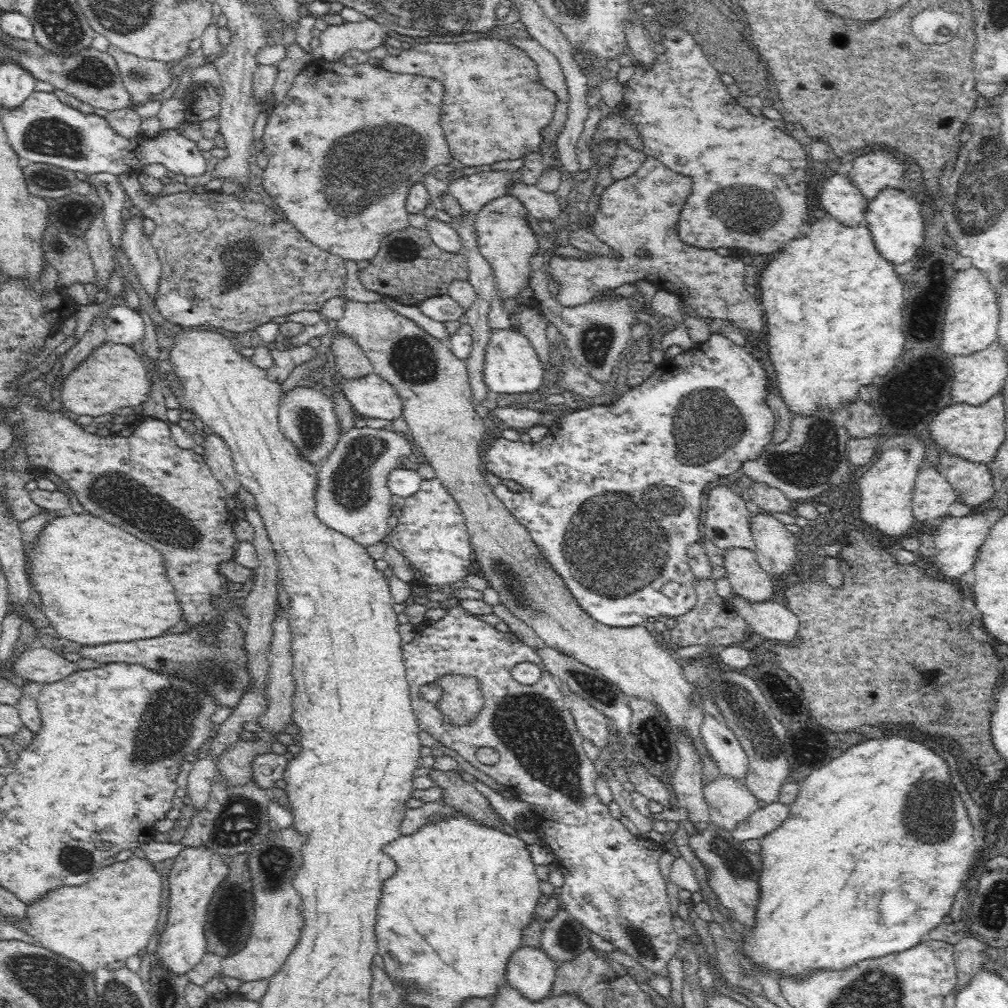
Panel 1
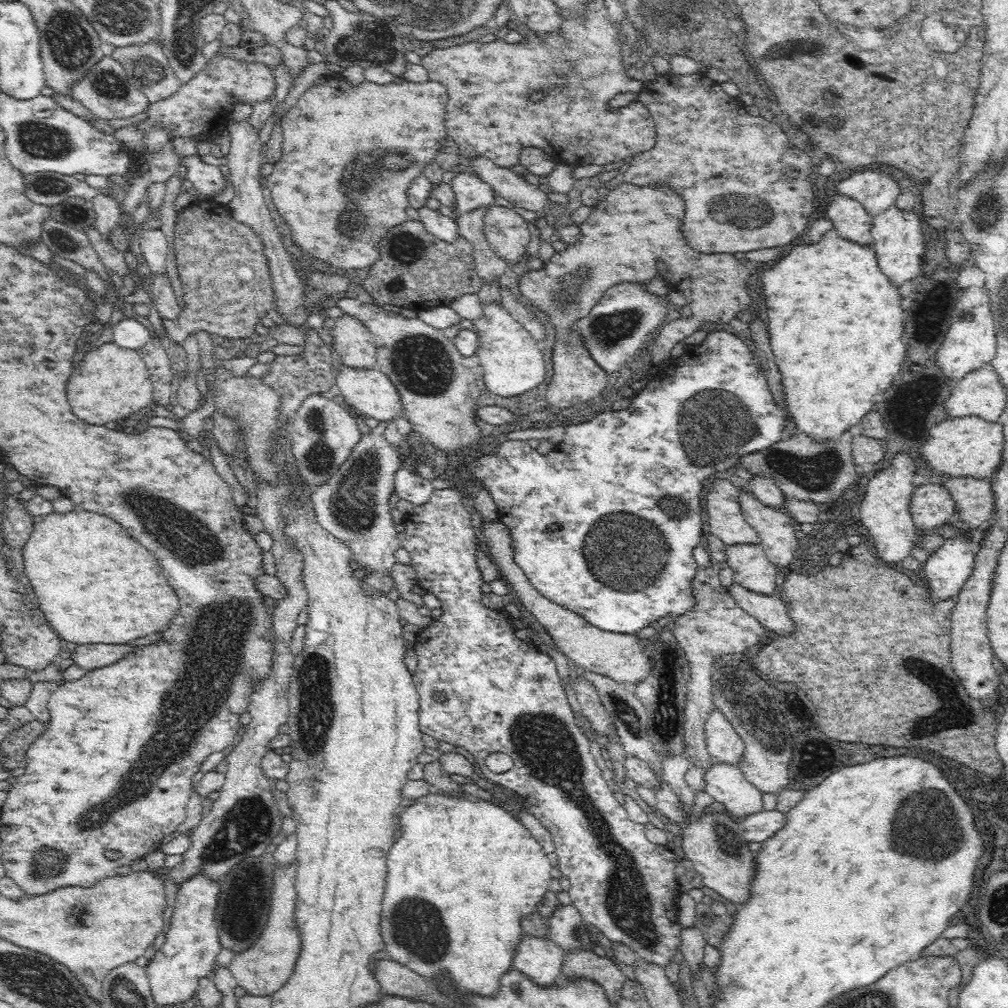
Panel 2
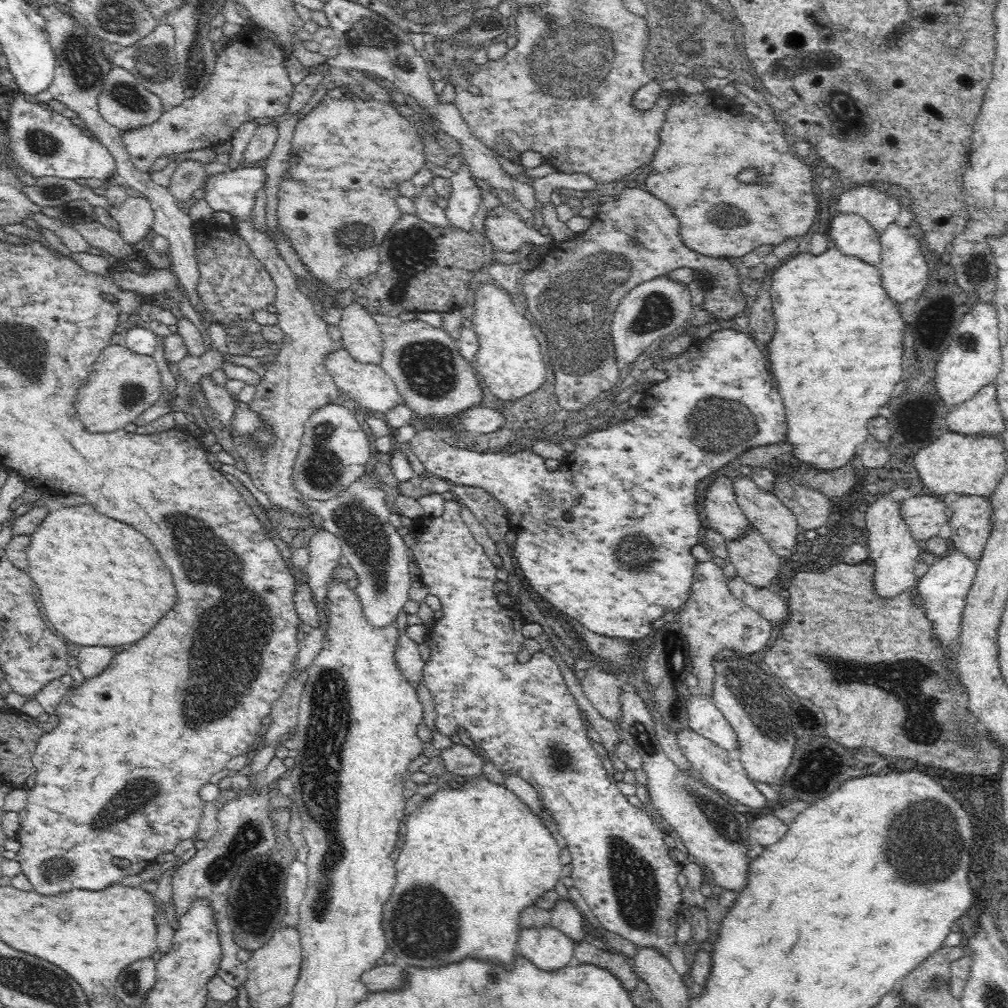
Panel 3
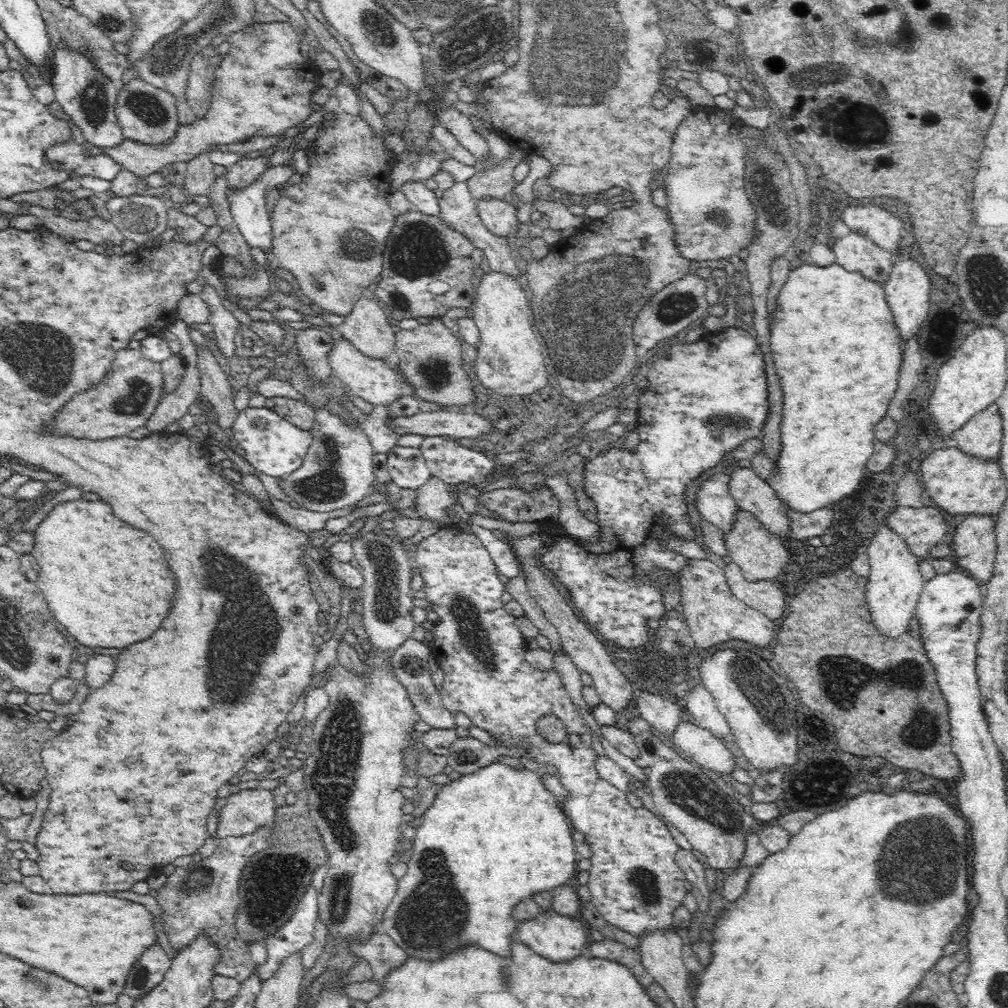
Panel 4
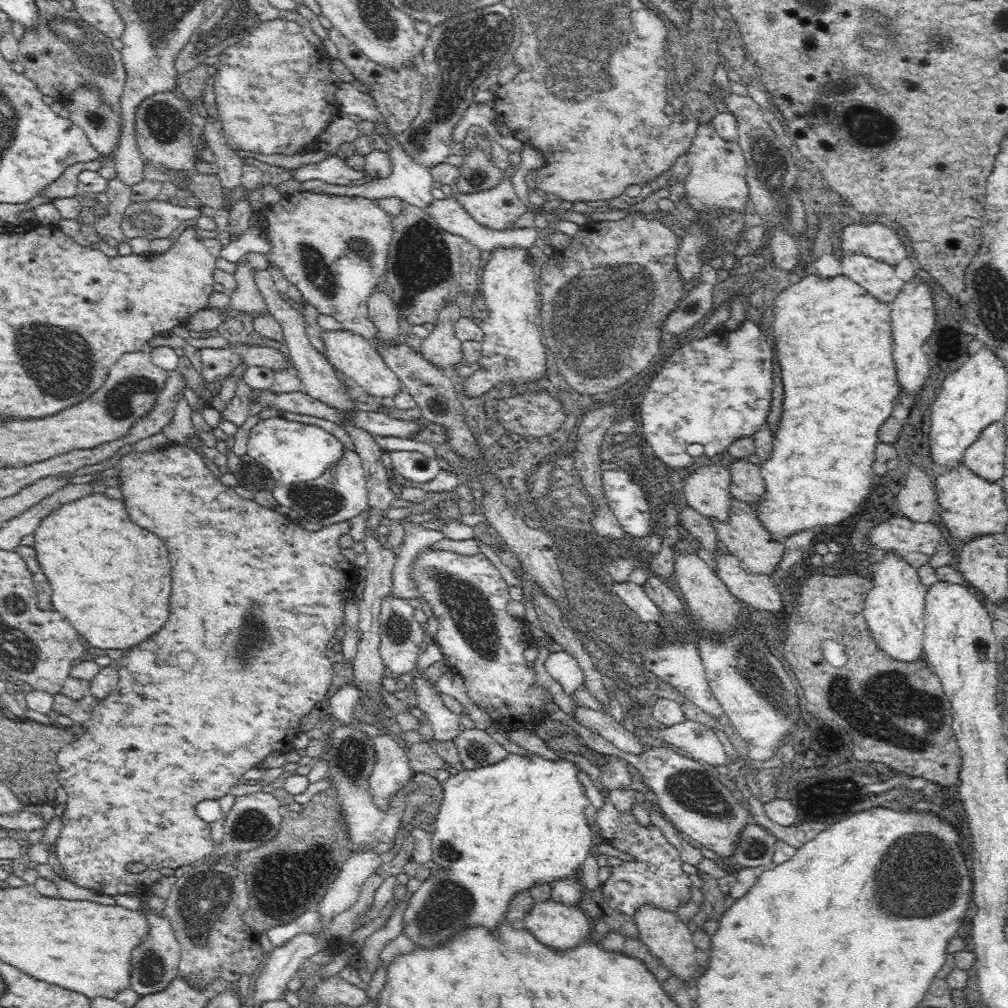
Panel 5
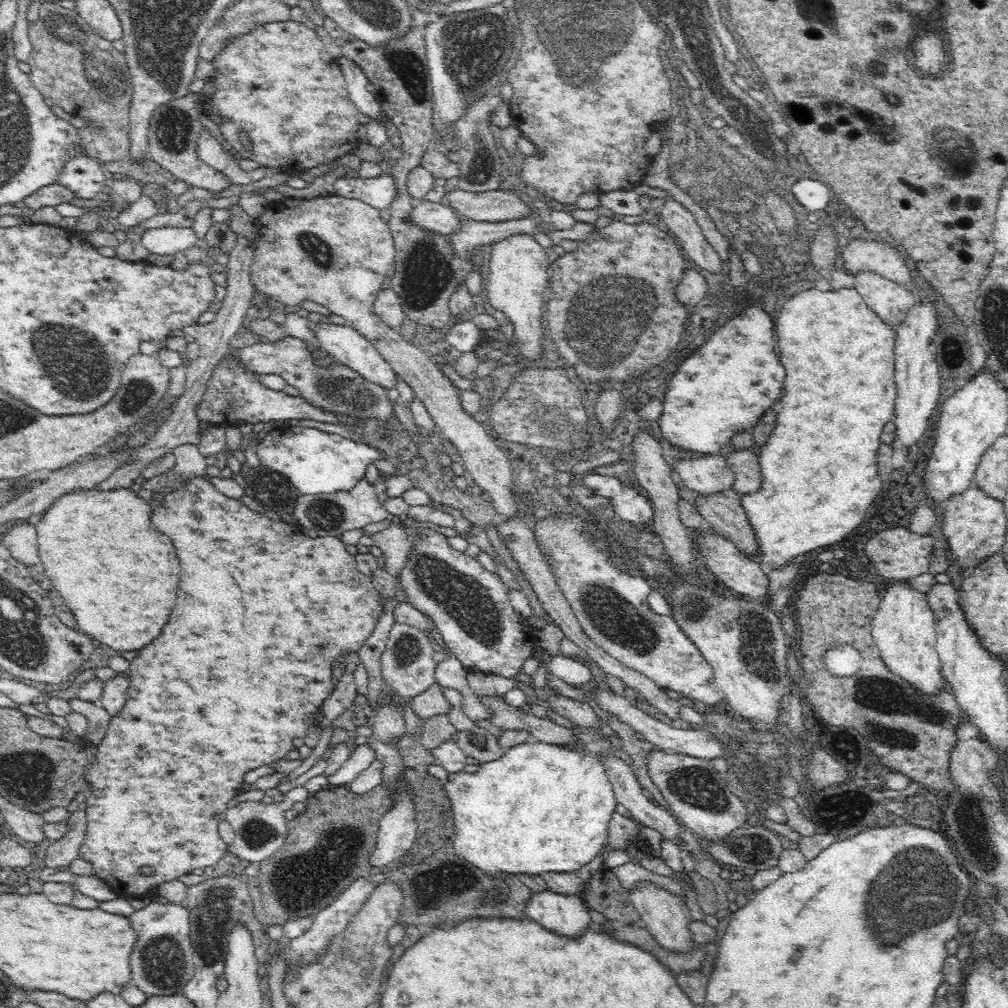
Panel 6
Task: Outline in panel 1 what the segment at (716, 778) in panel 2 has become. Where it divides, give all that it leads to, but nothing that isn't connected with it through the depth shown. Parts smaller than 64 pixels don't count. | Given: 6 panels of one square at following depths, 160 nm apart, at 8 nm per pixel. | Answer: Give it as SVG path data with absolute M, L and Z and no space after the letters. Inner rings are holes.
M723 775L703 786L703 796L709 806L709 824L717 831L733 831L759 808L758 799L747 789L744 780Z

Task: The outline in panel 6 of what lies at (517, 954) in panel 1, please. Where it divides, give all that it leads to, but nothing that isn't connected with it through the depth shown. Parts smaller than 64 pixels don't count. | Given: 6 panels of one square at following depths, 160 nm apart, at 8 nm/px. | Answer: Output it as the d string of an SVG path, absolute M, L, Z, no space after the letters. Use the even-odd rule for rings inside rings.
M550 889L532 892L525 912L527 917L562 936L578 938L590 924L587 904L580 894L558 894Z

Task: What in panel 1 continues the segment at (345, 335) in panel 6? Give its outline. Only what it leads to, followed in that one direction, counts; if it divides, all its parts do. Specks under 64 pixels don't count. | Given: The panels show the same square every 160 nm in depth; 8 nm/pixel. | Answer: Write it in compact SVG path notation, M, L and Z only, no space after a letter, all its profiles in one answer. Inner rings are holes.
M372 372L356 379L343 378L340 388L358 417L393 421L403 416L403 403L396 389Z

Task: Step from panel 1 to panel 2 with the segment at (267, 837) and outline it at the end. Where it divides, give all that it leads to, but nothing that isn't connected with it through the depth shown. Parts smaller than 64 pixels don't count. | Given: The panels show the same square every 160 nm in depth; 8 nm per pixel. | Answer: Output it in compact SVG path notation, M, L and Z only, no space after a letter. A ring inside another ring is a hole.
M298 863L272 864L272 896L268 920L259 932L258 938L246 950L235 953L227 969L239 986L254 995L270 995L291 975L295 960L301 949L300 929L296 924L295 878Z

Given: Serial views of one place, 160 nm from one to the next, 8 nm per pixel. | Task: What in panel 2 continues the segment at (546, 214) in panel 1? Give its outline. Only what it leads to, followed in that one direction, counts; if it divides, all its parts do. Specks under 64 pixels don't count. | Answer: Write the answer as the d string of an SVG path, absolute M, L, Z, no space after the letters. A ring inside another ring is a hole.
M476 159L469 164L474 175L488 182L500 197L508 202L516 203L519 208L532 210L540 216L551 203L544 190L530 184L525 178L510 171L509 168L496 167L492 161L487 159Z

